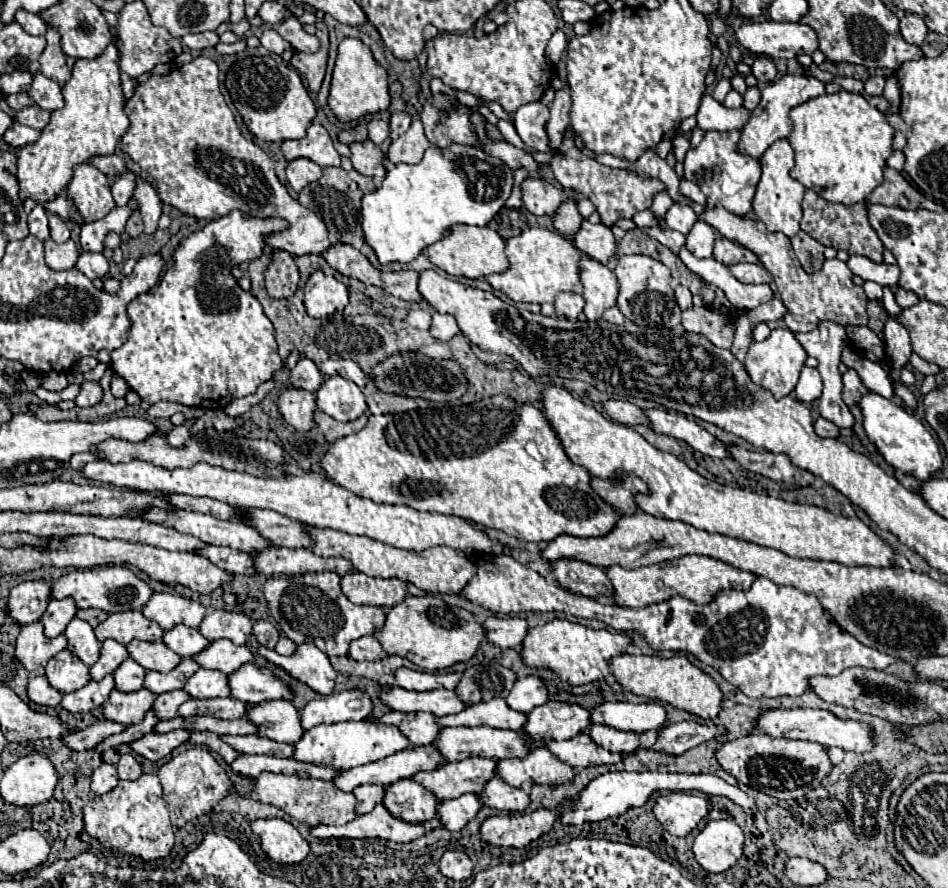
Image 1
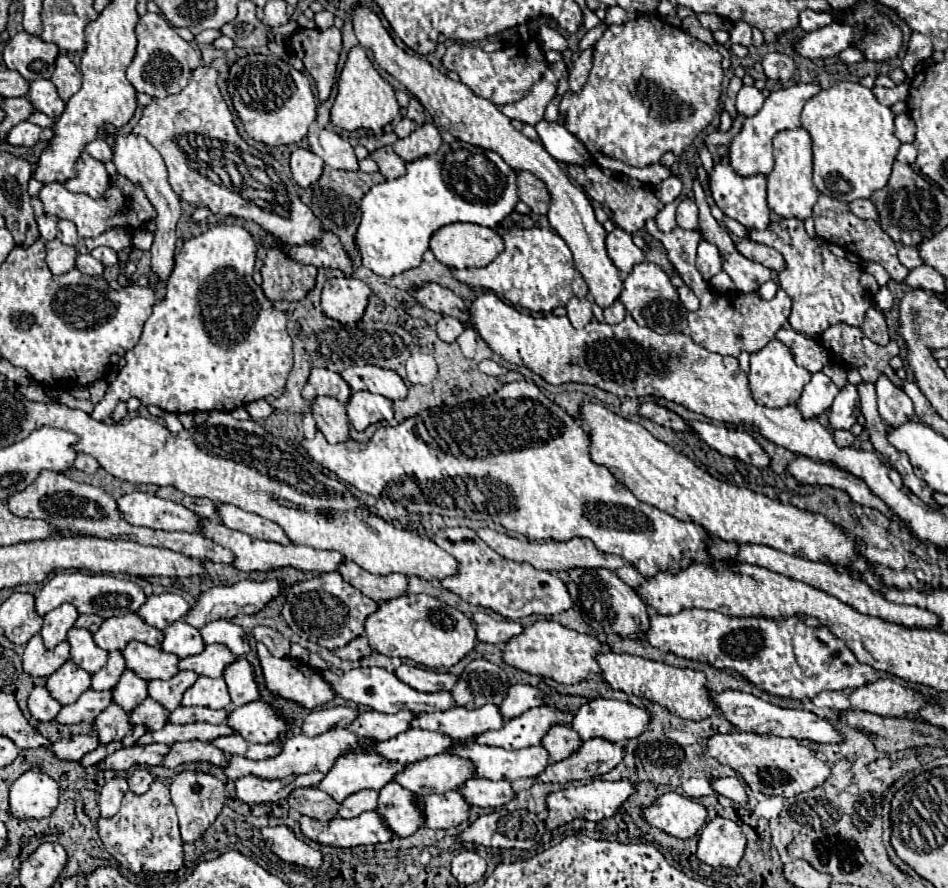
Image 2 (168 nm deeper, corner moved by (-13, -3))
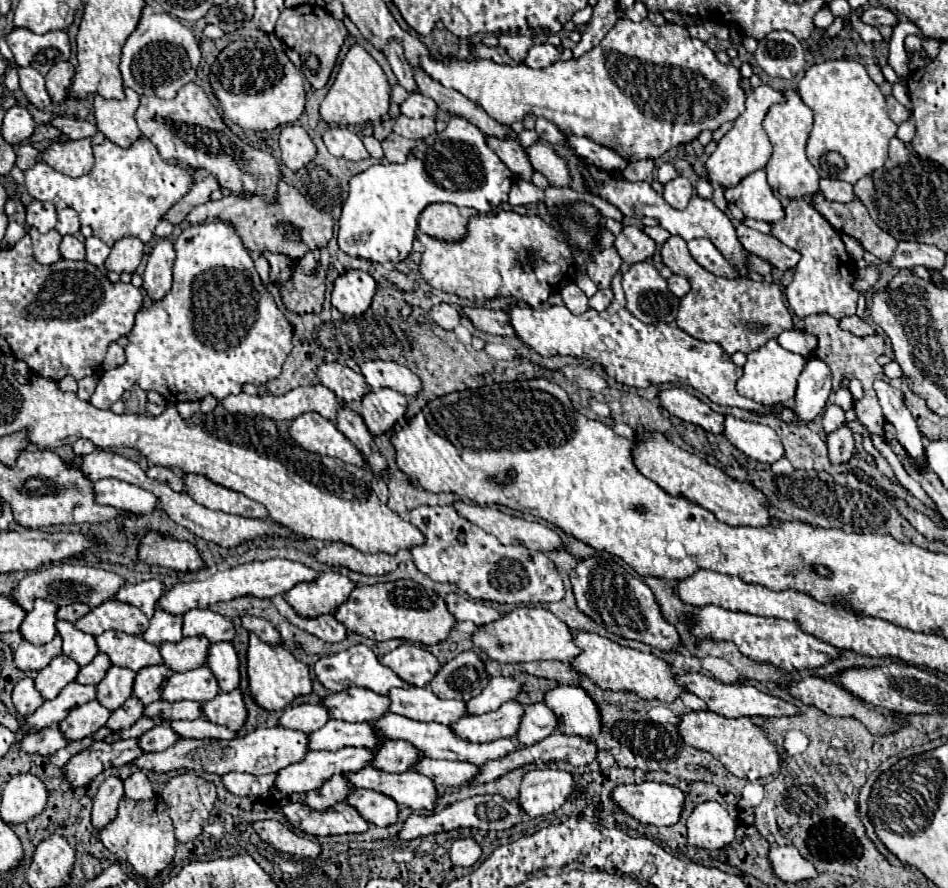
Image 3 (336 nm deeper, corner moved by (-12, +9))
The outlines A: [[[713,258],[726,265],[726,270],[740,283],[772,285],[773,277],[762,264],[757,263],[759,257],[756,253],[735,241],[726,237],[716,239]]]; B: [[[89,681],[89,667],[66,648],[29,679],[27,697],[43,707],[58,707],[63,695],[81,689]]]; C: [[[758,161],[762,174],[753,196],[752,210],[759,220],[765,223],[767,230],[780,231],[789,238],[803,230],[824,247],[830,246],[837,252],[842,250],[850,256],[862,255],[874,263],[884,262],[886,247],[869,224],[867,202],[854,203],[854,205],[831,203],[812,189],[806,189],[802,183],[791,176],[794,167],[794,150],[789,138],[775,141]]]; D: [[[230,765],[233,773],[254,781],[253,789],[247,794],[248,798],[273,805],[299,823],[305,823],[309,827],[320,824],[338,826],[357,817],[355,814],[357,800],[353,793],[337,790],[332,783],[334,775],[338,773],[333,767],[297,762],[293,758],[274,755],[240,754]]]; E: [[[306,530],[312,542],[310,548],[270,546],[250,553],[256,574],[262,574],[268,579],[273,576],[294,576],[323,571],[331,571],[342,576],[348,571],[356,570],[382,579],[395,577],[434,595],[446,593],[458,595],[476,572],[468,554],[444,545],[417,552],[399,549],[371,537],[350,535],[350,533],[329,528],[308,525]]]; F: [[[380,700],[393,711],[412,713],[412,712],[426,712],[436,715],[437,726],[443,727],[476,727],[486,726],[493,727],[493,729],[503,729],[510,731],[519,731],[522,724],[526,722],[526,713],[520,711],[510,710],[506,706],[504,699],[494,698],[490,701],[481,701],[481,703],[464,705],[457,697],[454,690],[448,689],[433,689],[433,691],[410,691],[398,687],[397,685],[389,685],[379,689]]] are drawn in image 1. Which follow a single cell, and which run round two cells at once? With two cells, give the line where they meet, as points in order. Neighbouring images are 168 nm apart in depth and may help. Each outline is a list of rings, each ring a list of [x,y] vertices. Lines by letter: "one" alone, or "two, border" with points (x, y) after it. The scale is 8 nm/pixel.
A: two, border (756, 263), (734, 262), (726, 266)
B: two, border (42, 671), (48, 683), (63, 694)
C: two, border (806, 189), (801, 201), (800, 229)
D: two, border (253, 780), (261, 773), (270, 771), (311, 776), (331, 781)
E: two, border (309, 550), (320, 556), (342, 556), (351, 564), (353, 569)
F: two, border (466, 706), (457, 712), (442, 714), (438, 717)

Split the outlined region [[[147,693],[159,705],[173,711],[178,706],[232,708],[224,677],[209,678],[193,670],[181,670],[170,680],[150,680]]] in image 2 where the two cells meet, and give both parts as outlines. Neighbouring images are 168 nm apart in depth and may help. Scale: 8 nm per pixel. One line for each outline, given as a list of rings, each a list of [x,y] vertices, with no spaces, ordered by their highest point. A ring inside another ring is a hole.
[[[181,670],[170,680],[150,680],[147,693],[159,705],[173,711],[181,705],[184,692],[196,683],[198,676],[199,674],[196,674],[193,670]]]
[[[198,676],[196,683],[183,694],[183,706],[204,706],[211,709],[232,708],[224,677]]]

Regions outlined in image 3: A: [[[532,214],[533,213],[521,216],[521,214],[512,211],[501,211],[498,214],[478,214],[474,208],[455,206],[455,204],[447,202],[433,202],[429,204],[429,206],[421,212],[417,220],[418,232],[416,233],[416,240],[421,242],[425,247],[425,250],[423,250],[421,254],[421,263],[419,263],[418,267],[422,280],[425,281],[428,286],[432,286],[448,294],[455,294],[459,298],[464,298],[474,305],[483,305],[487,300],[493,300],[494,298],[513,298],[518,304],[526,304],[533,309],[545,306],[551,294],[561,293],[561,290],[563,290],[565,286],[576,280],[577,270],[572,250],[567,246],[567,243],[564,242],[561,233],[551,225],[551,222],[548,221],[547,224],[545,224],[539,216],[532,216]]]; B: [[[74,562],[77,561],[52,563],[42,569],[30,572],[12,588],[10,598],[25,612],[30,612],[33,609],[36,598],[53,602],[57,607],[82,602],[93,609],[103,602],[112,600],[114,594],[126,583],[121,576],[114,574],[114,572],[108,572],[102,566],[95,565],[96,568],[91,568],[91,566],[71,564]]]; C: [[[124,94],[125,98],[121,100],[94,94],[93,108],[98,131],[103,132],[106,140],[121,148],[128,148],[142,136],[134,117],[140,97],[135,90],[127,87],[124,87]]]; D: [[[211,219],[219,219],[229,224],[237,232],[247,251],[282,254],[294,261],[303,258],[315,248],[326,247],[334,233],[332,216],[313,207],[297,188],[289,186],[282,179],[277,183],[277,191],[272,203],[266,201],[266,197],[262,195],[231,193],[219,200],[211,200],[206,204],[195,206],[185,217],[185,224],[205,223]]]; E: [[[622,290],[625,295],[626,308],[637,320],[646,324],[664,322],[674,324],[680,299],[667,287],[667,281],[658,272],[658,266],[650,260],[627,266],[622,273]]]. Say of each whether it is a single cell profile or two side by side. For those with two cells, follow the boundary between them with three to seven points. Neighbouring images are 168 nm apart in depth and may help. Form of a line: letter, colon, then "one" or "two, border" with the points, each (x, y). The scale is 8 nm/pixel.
A: two, border (477, 214), (468, 220), (466, 232), (456, 240), (448, 241), (418, 231)
B: one
C: one
D: one
E: one

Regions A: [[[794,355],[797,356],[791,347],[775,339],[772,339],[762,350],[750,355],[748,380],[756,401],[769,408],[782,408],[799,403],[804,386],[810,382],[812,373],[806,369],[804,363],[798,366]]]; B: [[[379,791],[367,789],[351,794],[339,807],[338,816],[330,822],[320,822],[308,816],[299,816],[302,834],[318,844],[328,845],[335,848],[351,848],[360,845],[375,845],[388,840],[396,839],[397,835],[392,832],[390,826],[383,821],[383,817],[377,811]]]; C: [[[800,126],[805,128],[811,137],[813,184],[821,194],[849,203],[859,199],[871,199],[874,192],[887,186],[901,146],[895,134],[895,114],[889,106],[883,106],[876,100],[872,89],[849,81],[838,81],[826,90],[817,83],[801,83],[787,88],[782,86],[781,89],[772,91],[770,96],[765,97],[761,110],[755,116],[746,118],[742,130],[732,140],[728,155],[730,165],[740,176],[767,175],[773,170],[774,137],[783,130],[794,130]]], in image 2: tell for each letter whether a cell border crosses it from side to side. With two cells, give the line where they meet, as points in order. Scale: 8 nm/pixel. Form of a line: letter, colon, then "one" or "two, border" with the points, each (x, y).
A: one
B: two, border (376, 811), (368, 810), (359, 813), (355, 817), (339, 818)
C: two, border (822, 90), (816, 93), (801, 109), (800, 125)

